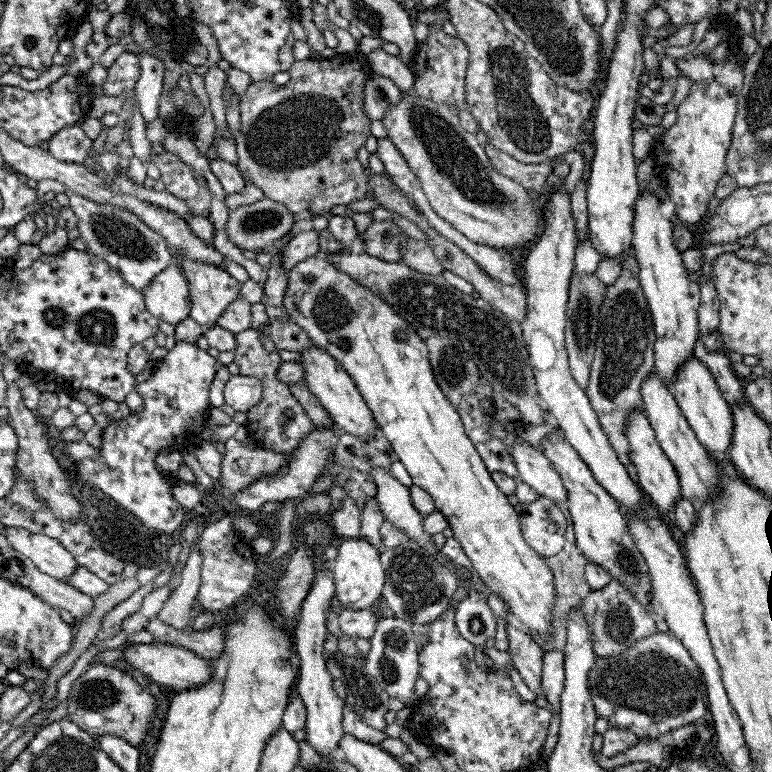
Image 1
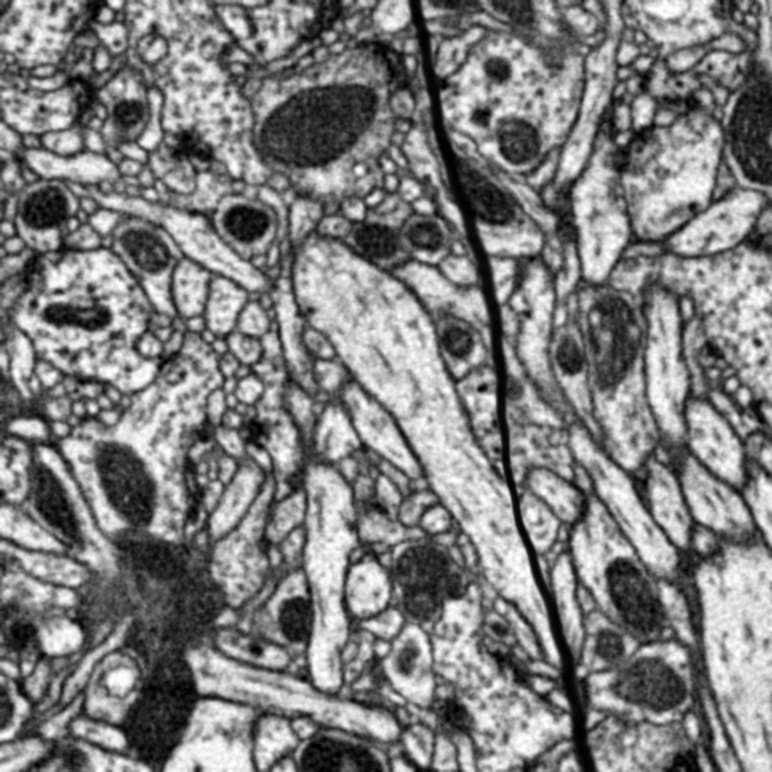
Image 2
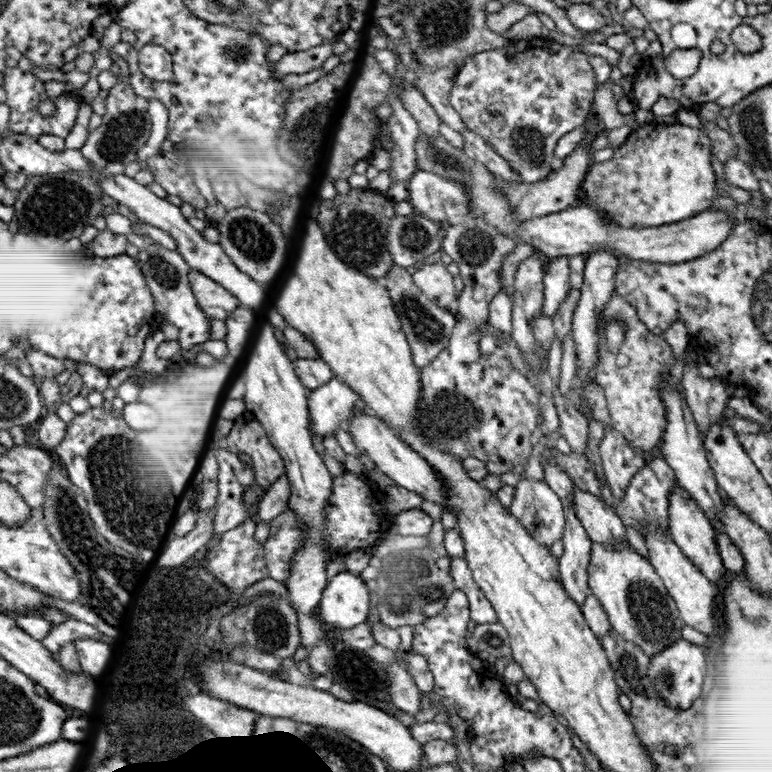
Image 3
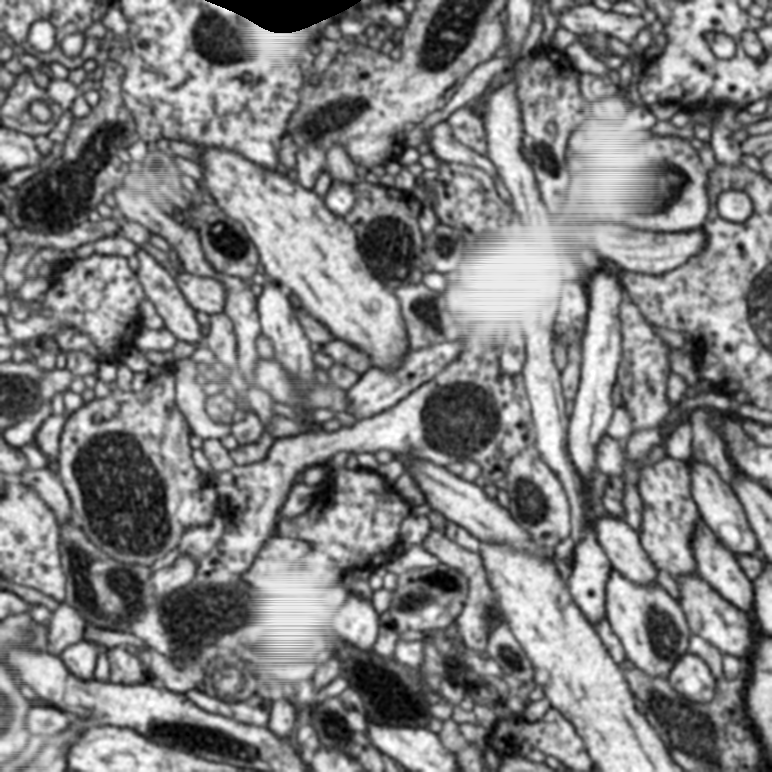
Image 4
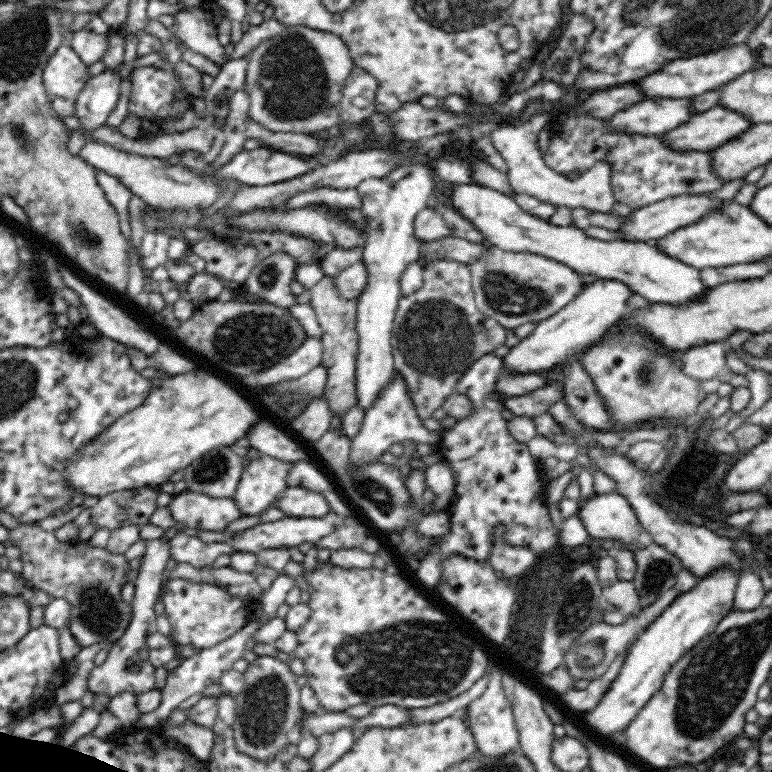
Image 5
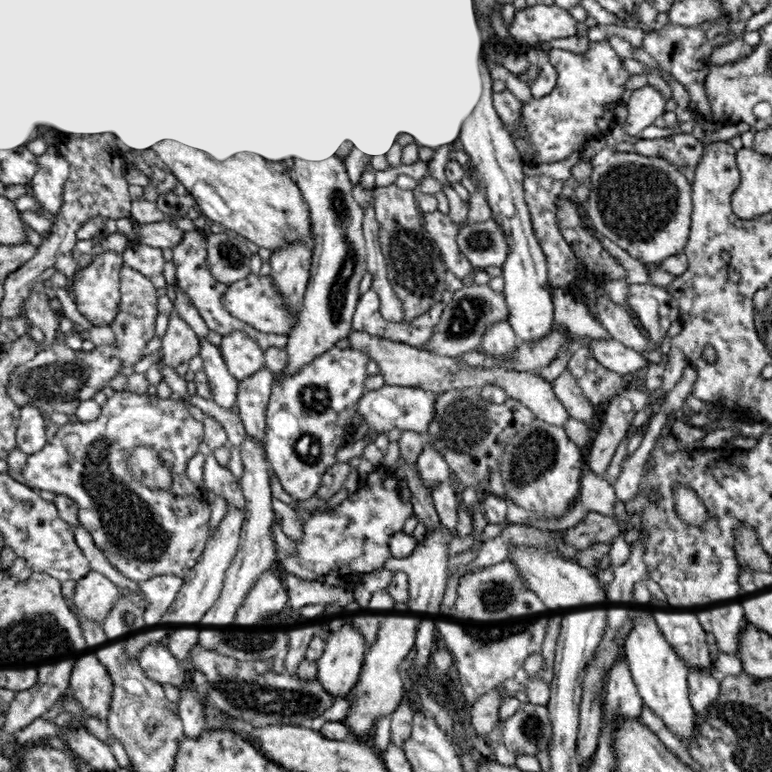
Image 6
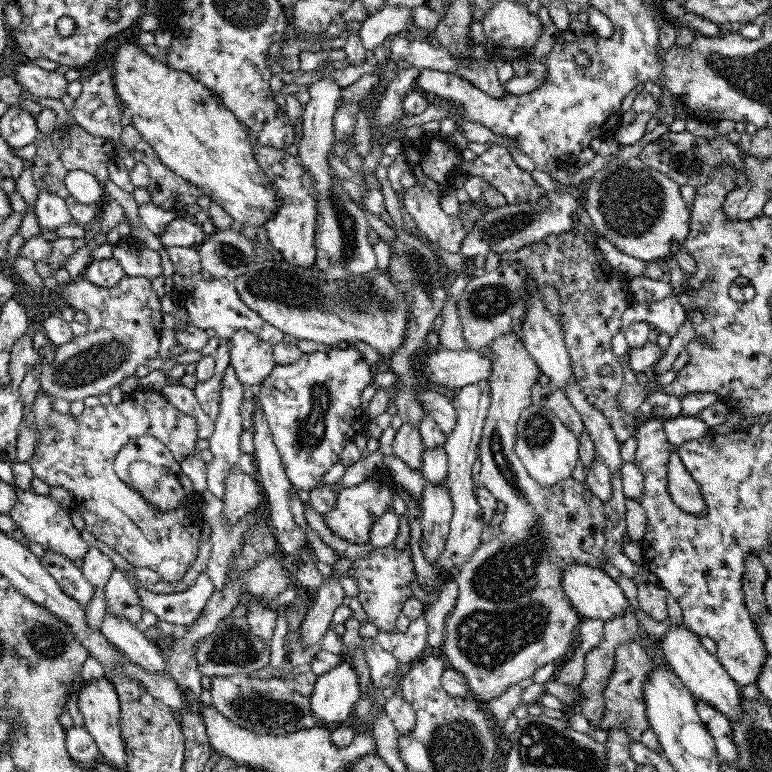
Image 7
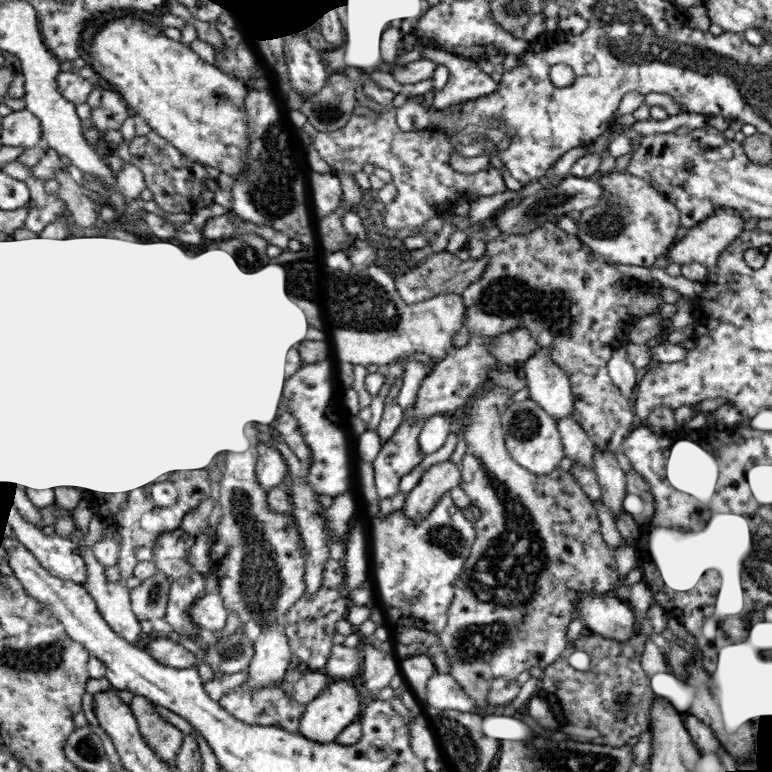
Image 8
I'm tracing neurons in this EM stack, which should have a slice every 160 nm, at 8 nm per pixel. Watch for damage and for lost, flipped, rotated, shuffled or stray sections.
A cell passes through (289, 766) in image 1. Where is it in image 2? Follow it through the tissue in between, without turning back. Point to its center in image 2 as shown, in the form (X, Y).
(274, 737)

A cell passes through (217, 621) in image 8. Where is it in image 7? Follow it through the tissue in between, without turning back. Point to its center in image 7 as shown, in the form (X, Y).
(183, 610)

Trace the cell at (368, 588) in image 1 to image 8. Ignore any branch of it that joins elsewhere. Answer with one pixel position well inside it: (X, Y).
(324, 718)

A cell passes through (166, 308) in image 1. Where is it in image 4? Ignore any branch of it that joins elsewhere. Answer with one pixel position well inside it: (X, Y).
(205, 294)

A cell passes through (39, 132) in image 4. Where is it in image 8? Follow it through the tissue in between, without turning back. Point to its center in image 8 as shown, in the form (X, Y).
(22, 130)

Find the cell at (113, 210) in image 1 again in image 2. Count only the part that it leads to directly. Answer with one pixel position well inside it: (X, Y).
(149, 251)

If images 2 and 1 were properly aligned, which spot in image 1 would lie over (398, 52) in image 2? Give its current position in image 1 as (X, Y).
(383, 56)

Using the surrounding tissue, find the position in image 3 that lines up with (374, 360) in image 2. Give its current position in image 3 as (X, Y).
(345, 357)

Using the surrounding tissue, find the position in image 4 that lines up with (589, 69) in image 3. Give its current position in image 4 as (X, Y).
(595, 71)

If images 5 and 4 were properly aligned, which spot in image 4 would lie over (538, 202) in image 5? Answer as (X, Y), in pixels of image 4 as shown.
(620, 465)

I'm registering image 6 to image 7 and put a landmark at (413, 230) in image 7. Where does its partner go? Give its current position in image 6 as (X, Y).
(414, 234)

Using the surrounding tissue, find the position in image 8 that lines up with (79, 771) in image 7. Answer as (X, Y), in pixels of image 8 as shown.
(83, 770)

